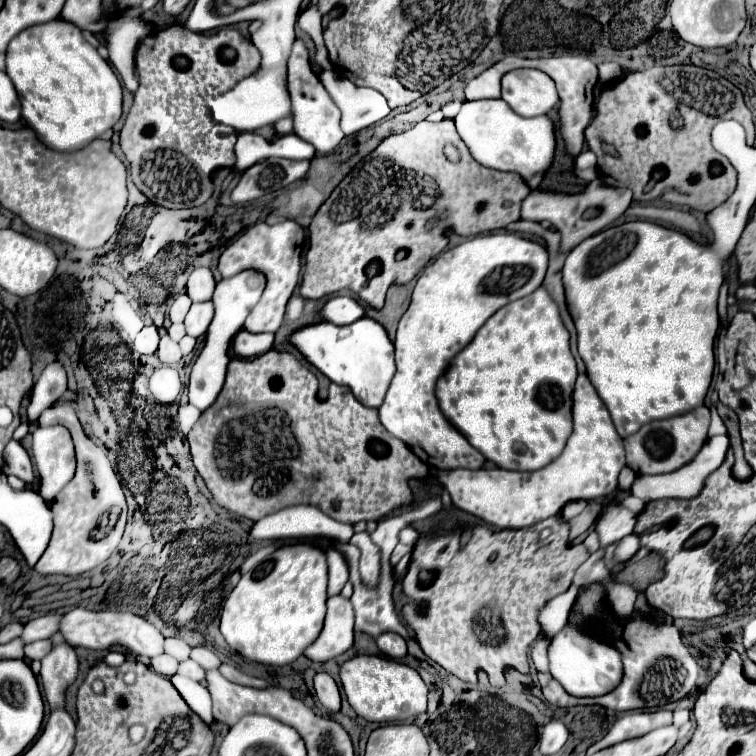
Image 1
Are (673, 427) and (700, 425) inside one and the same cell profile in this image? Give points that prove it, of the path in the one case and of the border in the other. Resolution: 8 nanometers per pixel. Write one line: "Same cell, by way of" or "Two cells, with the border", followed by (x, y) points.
Same cell, by way of (687, 419)

